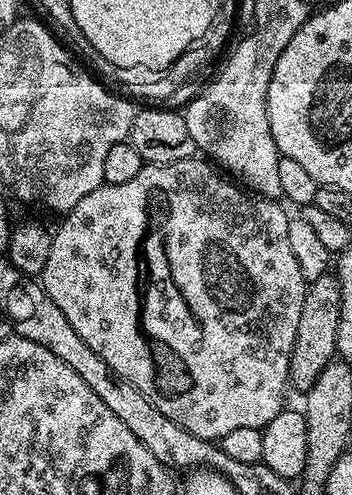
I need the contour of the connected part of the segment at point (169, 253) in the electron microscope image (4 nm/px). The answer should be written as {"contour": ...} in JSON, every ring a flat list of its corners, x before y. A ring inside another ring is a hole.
{"contour":[[196,155,178,163,145,163,138,175,134,175,134,179,117,185,102,184,90,191,90,195,86,195,82,203,63,214,61,221,64,222,52,233,50,256,46,258,42,284,46,295,50,295,54,303,58,303,62,315,70,319,70,327,74,327,74,331,82,335,82,343,86,343,90,351,102,355,102,359,106,359,106,363,110,363,110,367,114,367,114,371,118,371,122,379,134,383,134,387,138,387,138,391,142,391,142,395,146,395,146,399,150,399,150,403,158,407,158,411,162,411,166,419,178,423,178,427,190,431,190,435,198,435,216,443,238,427,263,430,270,419,274,419,274,415,278,415,286,407,284,392,289,392,290,389,290,359,294,339,298,335,298,318,302,315,302,299,306,288,302,269,298,267,294,251,290,248,290,217,289,214,284,214,283,207,285,208,279,200,257,197,245,191,239,184,229,180,219,168]]}

